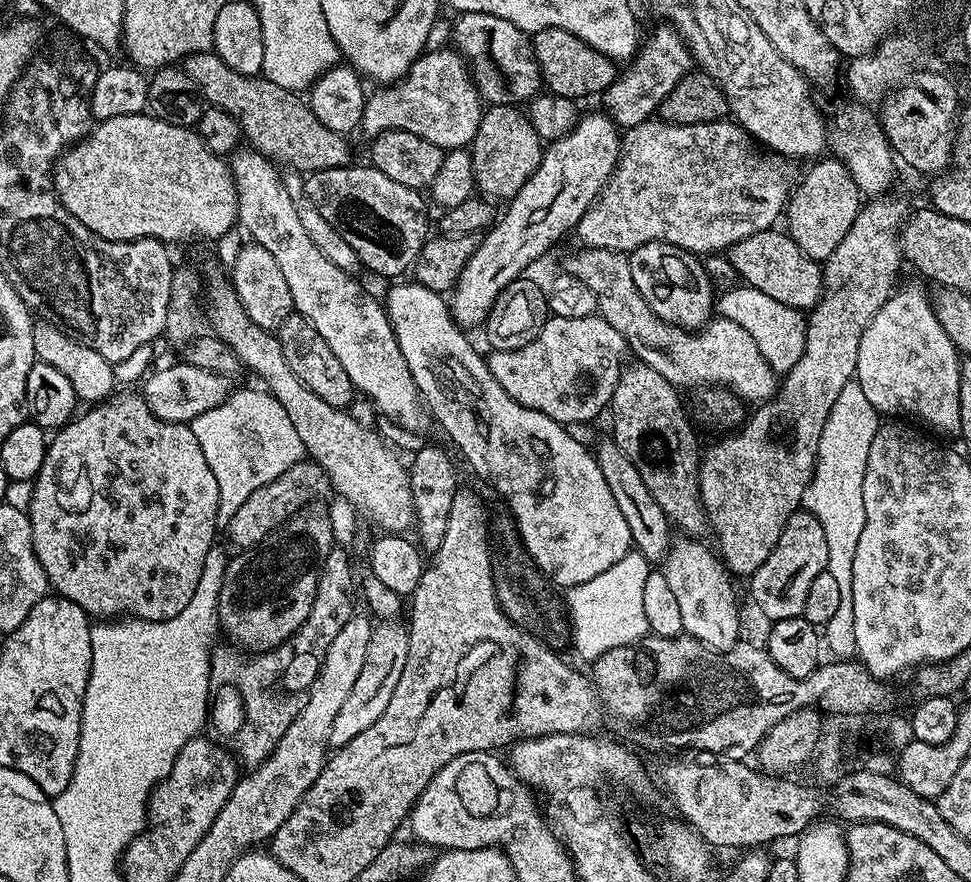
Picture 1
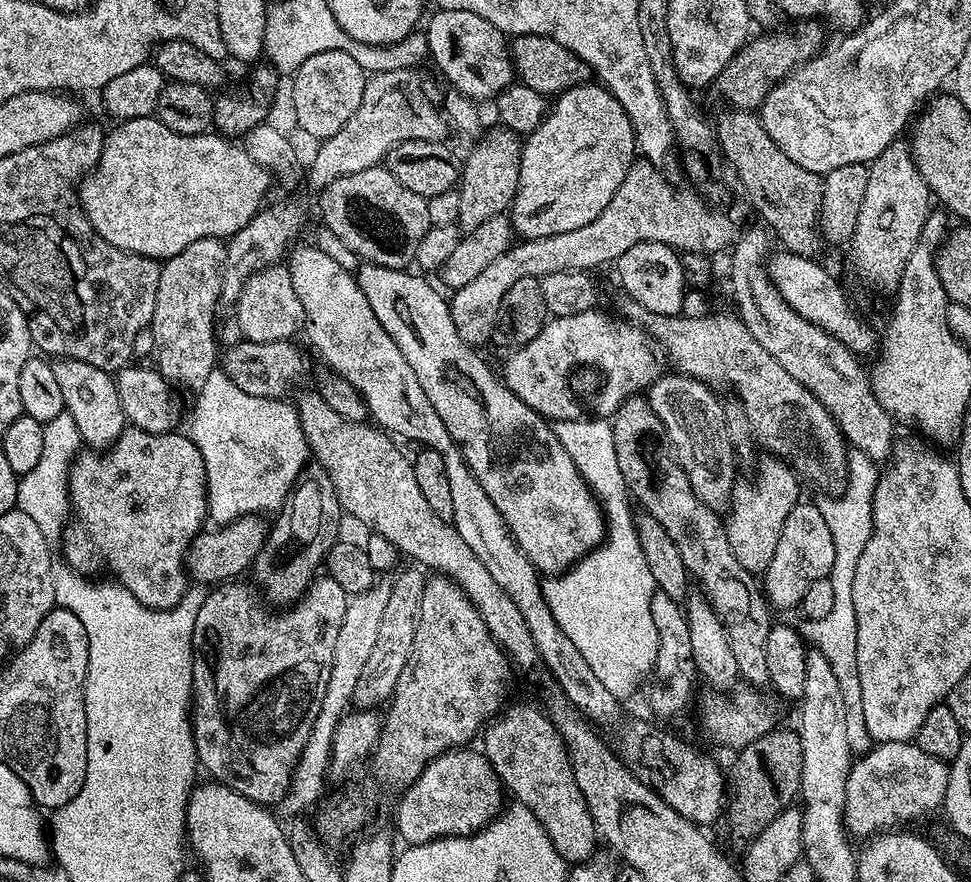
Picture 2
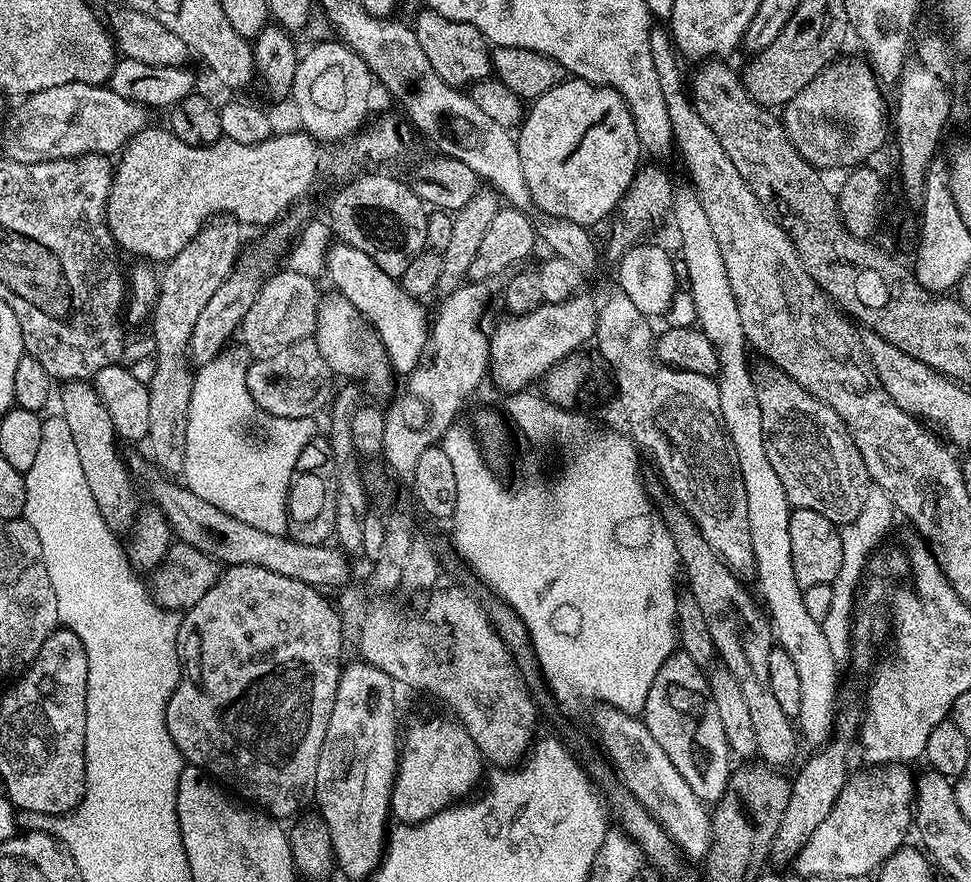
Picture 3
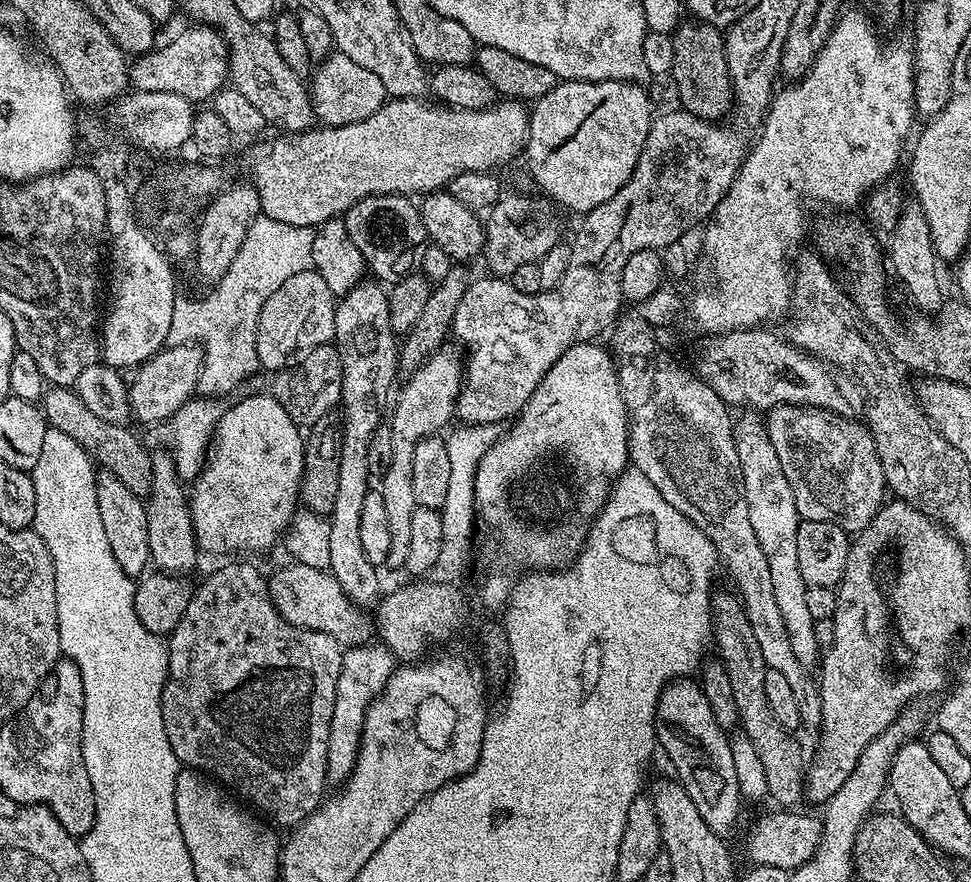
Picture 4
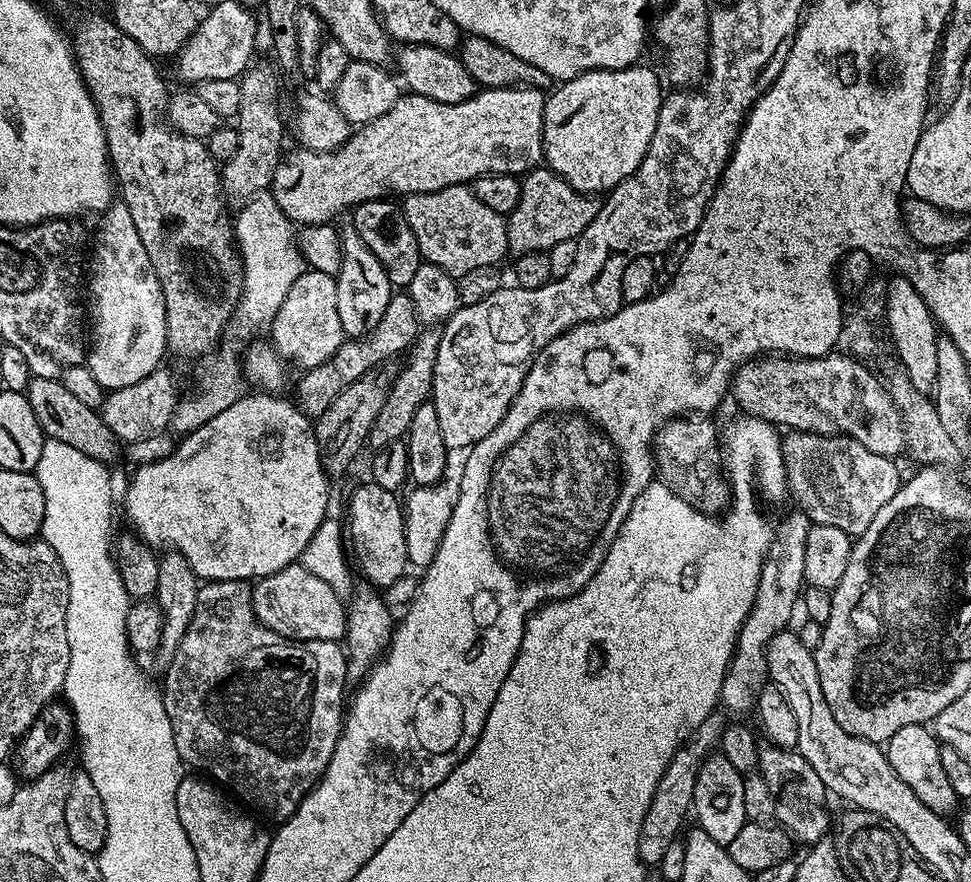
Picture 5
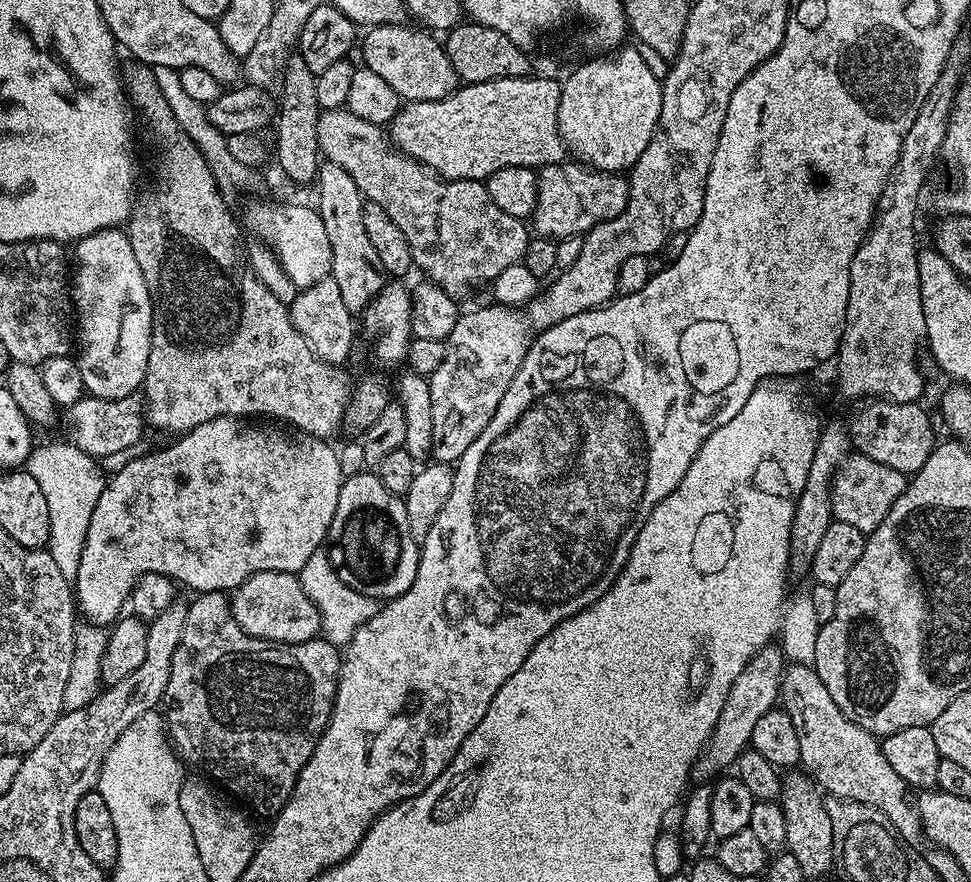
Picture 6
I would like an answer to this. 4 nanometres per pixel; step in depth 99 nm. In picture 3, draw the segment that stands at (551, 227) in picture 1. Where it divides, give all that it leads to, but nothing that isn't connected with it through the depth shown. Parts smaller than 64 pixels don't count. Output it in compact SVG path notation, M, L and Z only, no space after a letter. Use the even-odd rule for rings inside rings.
M575 78L564 79L561 84L546 90L546 94L542 94L537 100L531 101L530 107L527 109L526 115L518 129L516 145L518 146L518 158L522 158L522 174L526 174L526 184L530 186L532 204L535 207L540 207L539 211L543 215L566 218L570 222L576 222L585 226L593 226L592 224L598 223L599 220L604 219L611 211L613 213L617 209L620 199L626 194L626 190L632 184L632 179L634 179L642 164L642 161L640 161L642 149L638 142L638 134L634 130L634 118L630 114L627 102L622 98L622 94L618 94L612 88L605 88L599 84L590 84L586 80Z

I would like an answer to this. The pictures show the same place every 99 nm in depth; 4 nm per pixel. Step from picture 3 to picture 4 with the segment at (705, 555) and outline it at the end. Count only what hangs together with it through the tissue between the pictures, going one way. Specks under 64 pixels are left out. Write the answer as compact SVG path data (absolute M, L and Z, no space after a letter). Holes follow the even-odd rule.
M731 591L720 592L711 597L710 607L712 610L712 640L714 648L718 651L718 659L724 664L726 674L730 674L730 687L734 690L734 702L738 706L740 715L739 727L750 738L754 751L762 762L766 774L766 786L768 796L776 799L780 806L796 806L792 804L801 803L804 800L804 773L806 771L806 752L800 749L800 744L793 733L787 732L782 726L778 726L778 718L770 711L770 702L766 702L766 674L768 667L762 658L762 650L758 650L758 641L754 638L754 629L750 626L750 618L746 618L744 605Z

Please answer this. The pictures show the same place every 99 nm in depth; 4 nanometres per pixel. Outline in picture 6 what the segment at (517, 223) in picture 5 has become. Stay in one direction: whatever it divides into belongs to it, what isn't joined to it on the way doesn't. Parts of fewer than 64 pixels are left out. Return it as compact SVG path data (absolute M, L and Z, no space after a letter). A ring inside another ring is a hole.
M579 162L547 164L539 169L538 202L530 217L531 227L540 238L564 240L568 236L583 236L604 220L618 218L626 210L628 176L618 172L599 172Z

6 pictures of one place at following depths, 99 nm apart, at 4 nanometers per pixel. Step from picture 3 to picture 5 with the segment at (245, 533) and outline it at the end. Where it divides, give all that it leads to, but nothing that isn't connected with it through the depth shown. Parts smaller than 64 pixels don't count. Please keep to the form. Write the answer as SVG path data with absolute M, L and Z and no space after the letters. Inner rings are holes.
M33 376L26 395L30 410L34 410L34 418L38 418L38 426L42 426L47 439L66 442L74 446L74 450L82 450L82 454L90 454L90 458L103 464L113 463L118 447L116 435L106 426L97 409L78 402L78 398L74 398L74 394L66 390L63 379Z

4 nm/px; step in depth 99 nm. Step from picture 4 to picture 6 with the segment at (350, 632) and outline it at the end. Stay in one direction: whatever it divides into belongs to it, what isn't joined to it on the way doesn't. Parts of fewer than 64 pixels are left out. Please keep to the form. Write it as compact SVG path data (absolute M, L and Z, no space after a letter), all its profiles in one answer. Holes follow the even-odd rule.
M266 570L247 576L231 593L230 611L246 634L272 640L275 644L301 644L314 640L320 630L318 610L314 602L306 598L306 590L302 590L299 575L295 572Z

